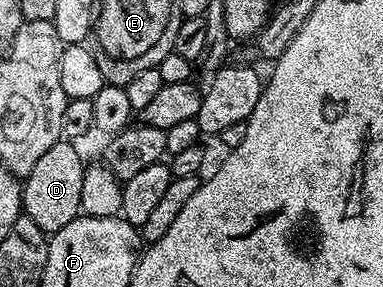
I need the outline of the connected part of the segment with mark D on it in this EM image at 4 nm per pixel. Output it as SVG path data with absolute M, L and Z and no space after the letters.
M60 138L56 144L49 146L49 150L45 150L37 166L33 166L33 170L29 170L22 181L22 215L31 218L46 234L53 234L69 226L69 222L81 215L81 178L85 160L79 157L75 148L78 147L72 141Z

